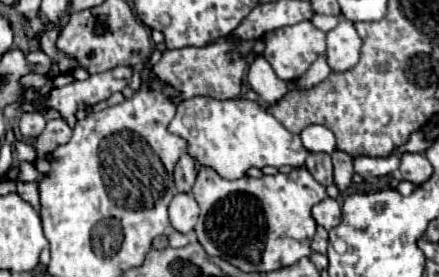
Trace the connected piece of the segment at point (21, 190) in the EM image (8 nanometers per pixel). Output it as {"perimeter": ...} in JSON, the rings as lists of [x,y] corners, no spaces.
{"perimeter":[[[16,181],[16,187],[18,187],[18,195],[28,201],[36,211],[40,209],[40,201],[38,201],[38,185],[36,183],[22,183],[22,181]]]}

